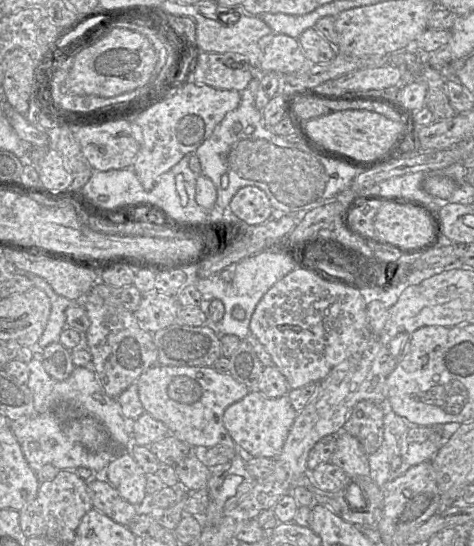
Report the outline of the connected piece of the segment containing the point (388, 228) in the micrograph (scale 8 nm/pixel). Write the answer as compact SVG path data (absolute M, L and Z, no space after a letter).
M382 202L374 218L375 236L410 248L426 244L433 232L428 214L420 208Z

